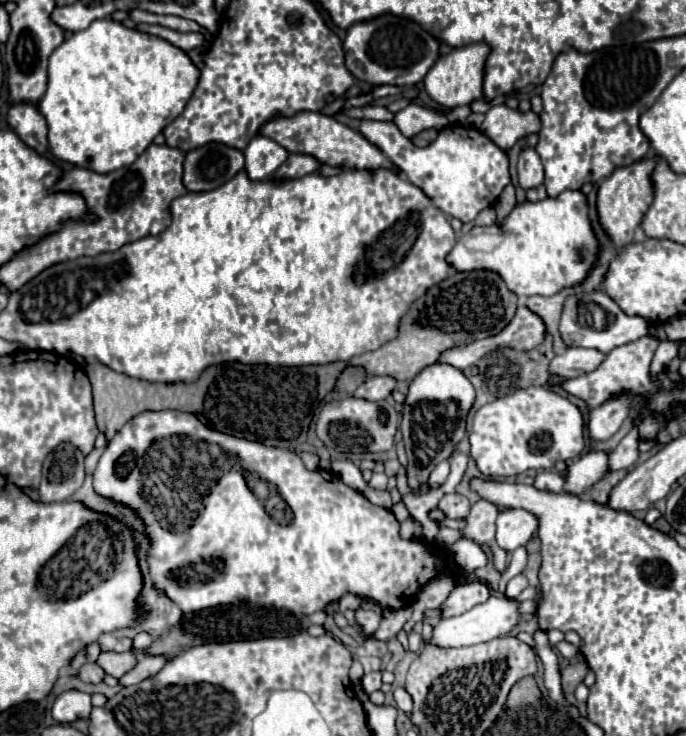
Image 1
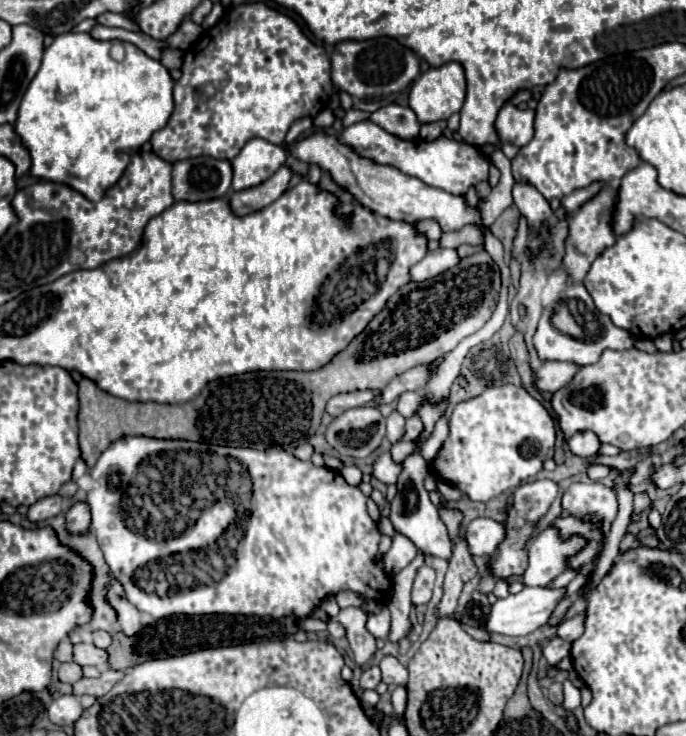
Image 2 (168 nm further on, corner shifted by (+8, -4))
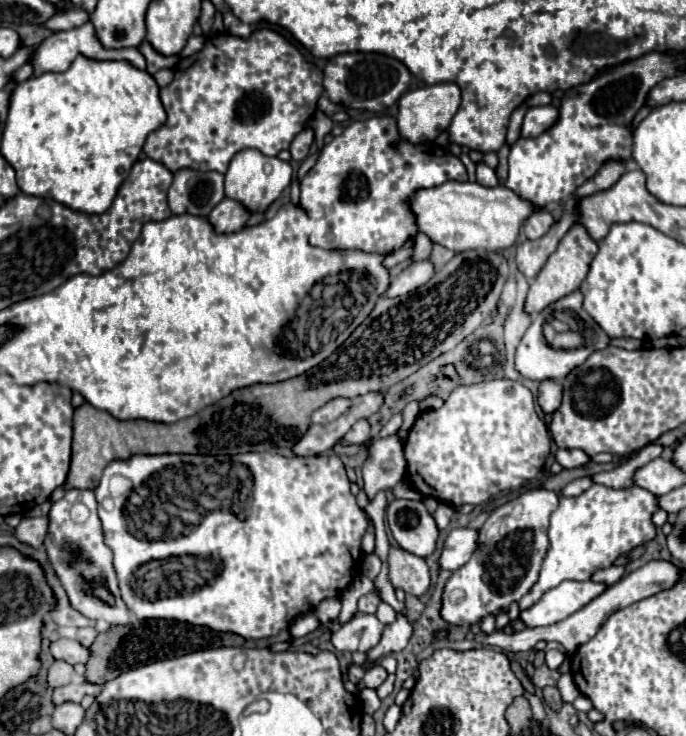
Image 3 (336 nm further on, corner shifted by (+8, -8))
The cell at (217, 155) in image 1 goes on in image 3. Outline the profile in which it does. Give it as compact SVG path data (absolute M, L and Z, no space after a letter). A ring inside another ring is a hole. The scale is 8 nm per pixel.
M180 169L168 191L172 213L192 213L206 217L224 199L224 175L218 171Z

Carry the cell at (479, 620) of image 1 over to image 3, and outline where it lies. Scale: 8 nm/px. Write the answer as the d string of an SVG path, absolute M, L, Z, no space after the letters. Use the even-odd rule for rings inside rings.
M564 581L558 587L546 591L532 607L522 609L520 619L526 627L558 623L598 597L604 589L606 585L594 581Z

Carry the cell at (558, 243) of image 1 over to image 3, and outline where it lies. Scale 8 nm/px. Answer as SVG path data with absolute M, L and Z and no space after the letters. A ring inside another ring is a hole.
M430 259L416 261L408 269L404 269L398 277L392 279L392 287L386 291L386 295L388 297L406 295L406 293L422 287L424 283L428 283L432 279L432 275L434 275L434 265Z

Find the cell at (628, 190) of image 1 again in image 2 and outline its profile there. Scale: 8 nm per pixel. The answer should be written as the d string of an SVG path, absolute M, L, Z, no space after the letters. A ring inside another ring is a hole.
M604 187L594 199L590 199L588 203L584 203L568 221L568 239L564 241L564 259L562 259L562 273L570 277L570 281L580 283L592 261L606 249L612 247L612 243L616 241L616 235L612 233L610 227L610 217L614 211L614 201L616 201L616 189L614 187Z

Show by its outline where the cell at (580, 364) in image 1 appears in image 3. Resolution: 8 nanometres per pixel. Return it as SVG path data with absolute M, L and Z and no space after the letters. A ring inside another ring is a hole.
M544 379L538 387L538 405L544 413L554 413L562 399L562 383L554 379Z

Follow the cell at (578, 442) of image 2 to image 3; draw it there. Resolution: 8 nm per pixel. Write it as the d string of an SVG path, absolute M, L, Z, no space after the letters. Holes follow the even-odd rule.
M558 449L556 461L558 461L564 469L574 469L574 467L586 465L586 463L590 461L590 457L588 457L584 451L580 451L580 449L572 449L572 451L568 451L568 449Z

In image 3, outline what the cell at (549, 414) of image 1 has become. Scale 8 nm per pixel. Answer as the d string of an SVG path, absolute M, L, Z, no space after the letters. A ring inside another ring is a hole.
M512 379L478 383L472 387L458 387L448 401L434 411L424 411L416 417L404 445L404 457L412 487L422 495L436 497L448 505L480 505L490 501L500 491L520 489L524 483L536 479L550 453L550 435L546 425L534 411L534 395Z

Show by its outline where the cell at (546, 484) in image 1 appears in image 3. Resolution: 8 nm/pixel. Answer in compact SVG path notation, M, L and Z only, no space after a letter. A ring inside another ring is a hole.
M530 489L522 495L518 495L514 501L498 507L492 511L492 515L486 519L484 527L480 529L480 541L478 549L472 555L472 559L454 571L450 581L444 589L444 603L442 603L442 617L452 625L472 625L480 619L484 619L488 613L498 613L500 609L508 609L512 601L522 599L530 591L530 587L538 579L540 563L544 559L544 551L548 549L548 521L550 515L558 507L558 495L548 489Z

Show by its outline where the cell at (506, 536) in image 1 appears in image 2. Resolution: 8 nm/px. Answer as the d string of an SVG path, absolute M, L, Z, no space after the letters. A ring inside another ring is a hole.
M488 517L474 519L464 533L468 551L474 557L492 555L502 539L504 539L504 525L494 519L488 519Z

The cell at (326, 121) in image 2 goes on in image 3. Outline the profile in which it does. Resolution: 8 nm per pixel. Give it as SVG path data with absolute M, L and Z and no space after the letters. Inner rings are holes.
M304 129L304 131L300 131L300 133L294 137L292 145L290 145L292 159L296 159L296 161L304 161L306 155L308 155L308 151L310 151L312 141L314 141L314 131L312 131L312 129Z

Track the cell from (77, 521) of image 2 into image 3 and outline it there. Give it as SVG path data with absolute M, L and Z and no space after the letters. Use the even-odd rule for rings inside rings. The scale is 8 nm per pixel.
M68 489L66 495L56 501L48 513L50 529L46 537L48 559L52 561L62 585L68 591L70 603L76 611L90 619L102 619L110 625L126 625L130 621L128 607L124 605L116 573L112 567L112 551L102 539L102 527L96 513L94 491ZM82 509L82 513L80 513Z

